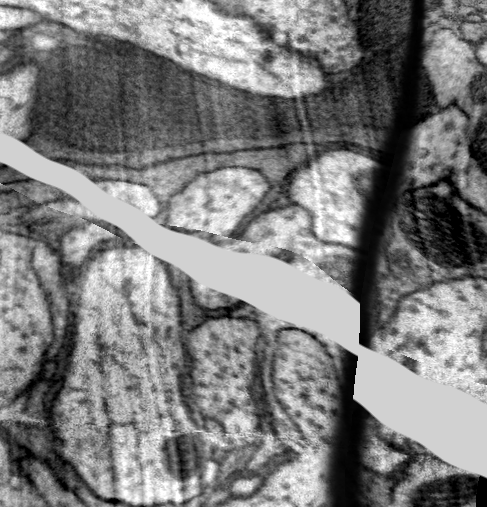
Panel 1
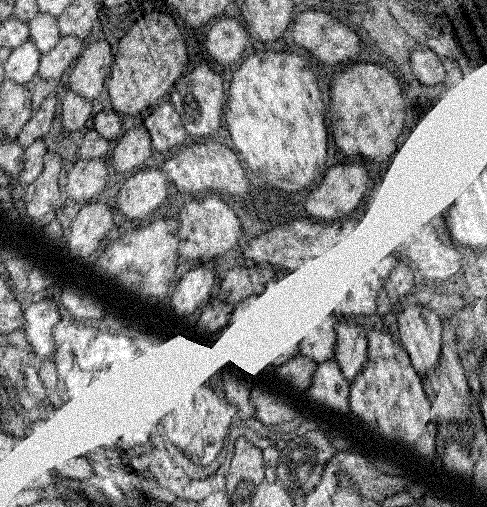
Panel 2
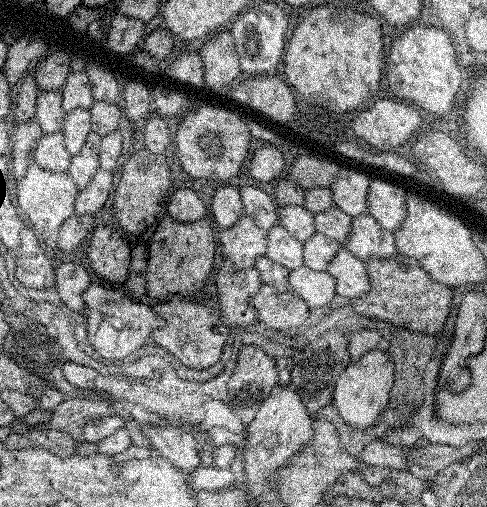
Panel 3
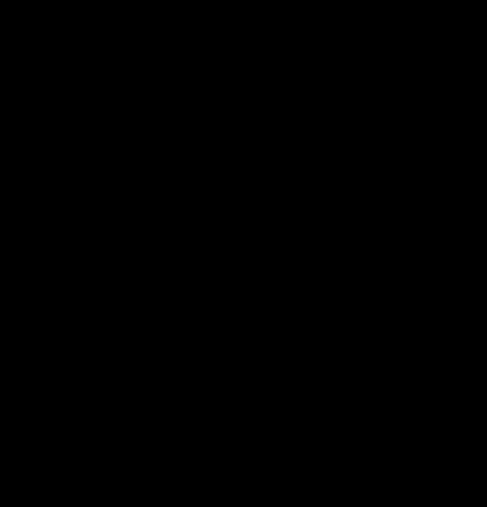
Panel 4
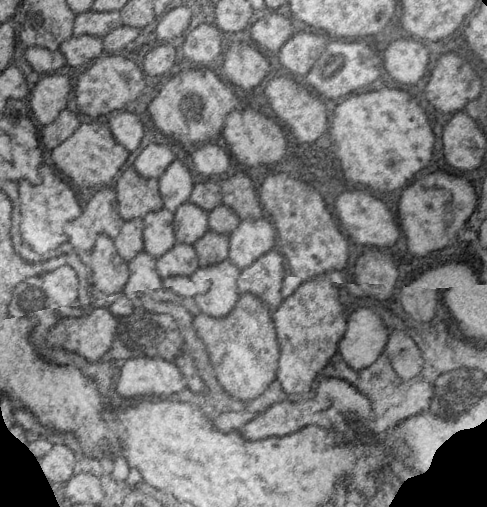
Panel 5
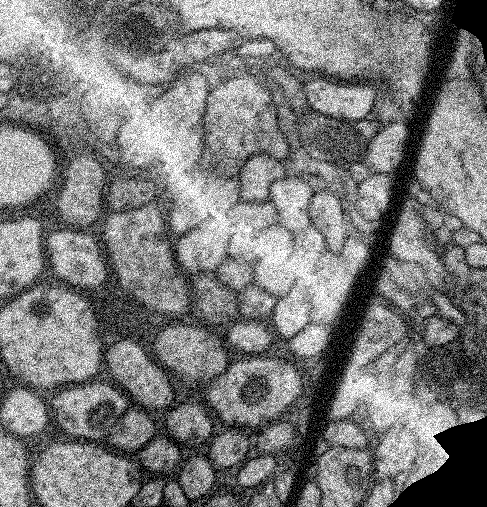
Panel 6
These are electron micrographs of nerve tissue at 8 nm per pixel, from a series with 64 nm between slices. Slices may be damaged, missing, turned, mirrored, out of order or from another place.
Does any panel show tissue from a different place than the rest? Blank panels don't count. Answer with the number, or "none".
1

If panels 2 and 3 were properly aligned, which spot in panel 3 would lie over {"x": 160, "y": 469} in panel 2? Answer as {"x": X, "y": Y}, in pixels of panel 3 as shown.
{"x": 154, "y": 372}

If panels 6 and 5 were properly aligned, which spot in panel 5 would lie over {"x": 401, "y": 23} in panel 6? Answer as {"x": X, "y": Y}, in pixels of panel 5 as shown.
{"x": 102, "y": 459}

